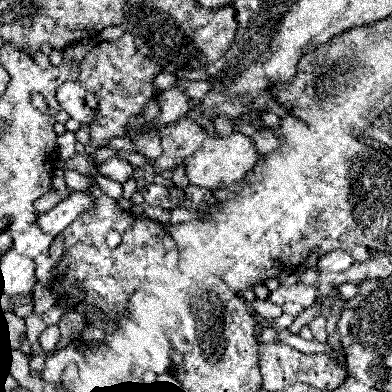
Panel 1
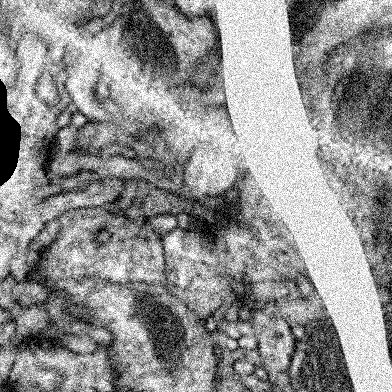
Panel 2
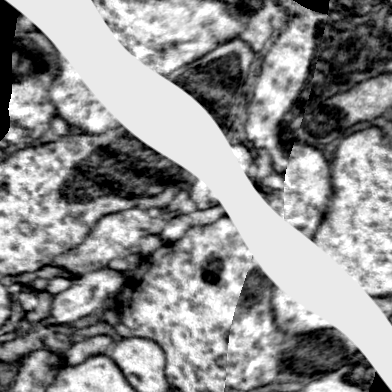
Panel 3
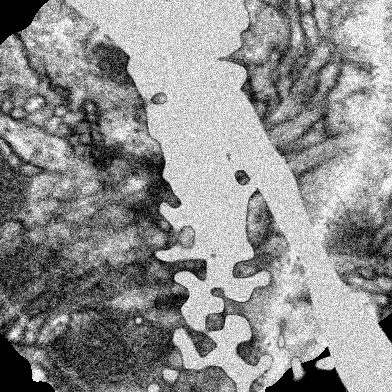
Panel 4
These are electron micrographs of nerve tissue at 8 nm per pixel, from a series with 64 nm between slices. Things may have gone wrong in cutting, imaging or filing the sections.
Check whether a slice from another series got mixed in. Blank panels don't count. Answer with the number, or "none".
3

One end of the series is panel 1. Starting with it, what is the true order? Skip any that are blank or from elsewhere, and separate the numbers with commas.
1, 2, 4

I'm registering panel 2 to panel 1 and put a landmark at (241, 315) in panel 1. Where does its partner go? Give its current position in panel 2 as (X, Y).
(200, 343)

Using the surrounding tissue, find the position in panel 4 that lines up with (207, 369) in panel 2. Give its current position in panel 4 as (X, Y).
(59, 73)

